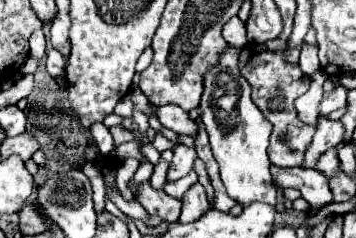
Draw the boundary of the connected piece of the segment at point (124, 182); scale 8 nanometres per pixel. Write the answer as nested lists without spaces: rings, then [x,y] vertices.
[[[127,158],[117,168],[116,185],[120,190],[121,196],[126,200],[132,200],[132,192],[128,187],[130,178],[134,175],[138,169],[140,162],[135,158]]]

